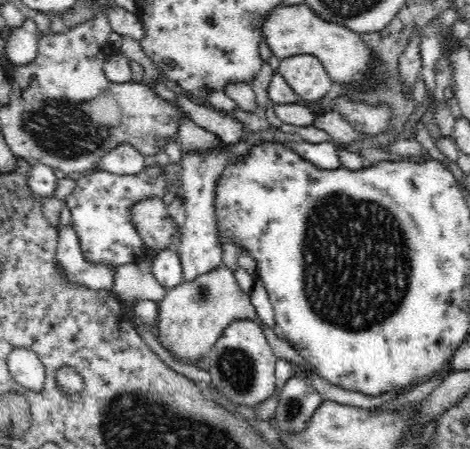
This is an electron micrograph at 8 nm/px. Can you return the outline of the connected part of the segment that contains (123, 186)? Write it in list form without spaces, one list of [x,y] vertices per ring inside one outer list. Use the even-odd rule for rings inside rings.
[[[148,168],[139,174],[125,176],[91,170],[74,181],[75,187],[65,201],[71,211],[72,228],[77,231],[84,257],[92,262],[108,262],[117,267],[139,261],[146,246],[133,227],[129,208],[147,196],[163,196],[167,190],[167,178],[163,169]]]

